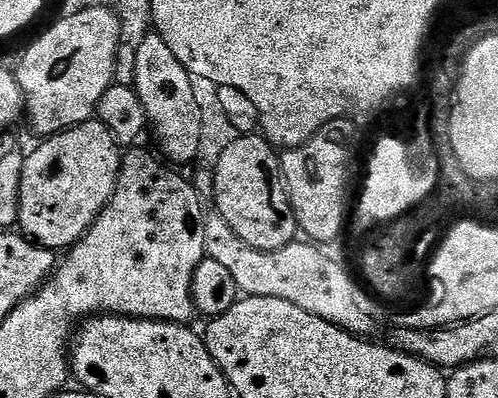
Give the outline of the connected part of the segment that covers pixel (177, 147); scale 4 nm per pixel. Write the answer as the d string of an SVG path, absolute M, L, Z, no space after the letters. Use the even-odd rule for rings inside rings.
M156 32L147 33L136 45L135 76L134 90L145 108L147 128L162 152L160 155L174 165L197 160L202 120L192 91L191 75Z

